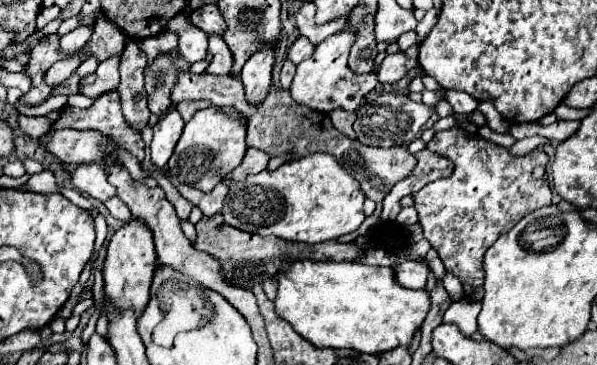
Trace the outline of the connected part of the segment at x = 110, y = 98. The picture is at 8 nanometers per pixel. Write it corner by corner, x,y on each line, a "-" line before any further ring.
118,91
102,93
94,99
94,105
88,109
78,107
64,107
58,121
52,125
54,131
58,129
98,129
106,135
112,135
114,141
130,151
138,161
144,159
144,141
142,133
136,131
120,111
120,97

